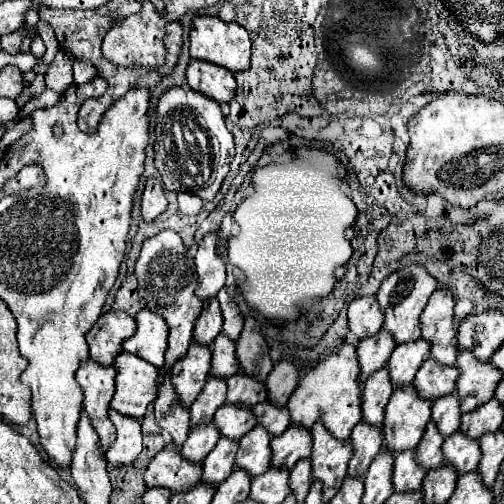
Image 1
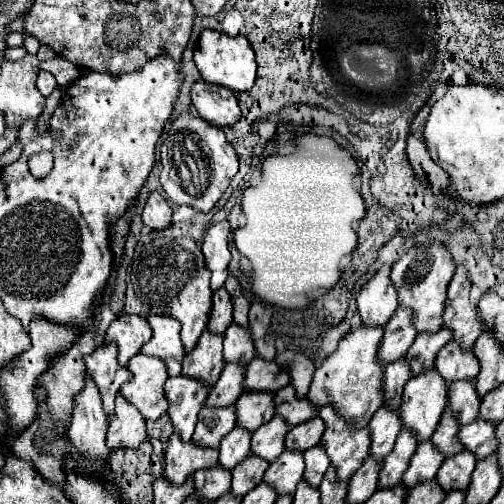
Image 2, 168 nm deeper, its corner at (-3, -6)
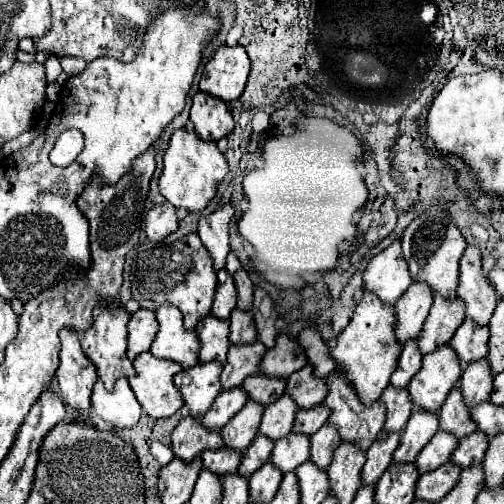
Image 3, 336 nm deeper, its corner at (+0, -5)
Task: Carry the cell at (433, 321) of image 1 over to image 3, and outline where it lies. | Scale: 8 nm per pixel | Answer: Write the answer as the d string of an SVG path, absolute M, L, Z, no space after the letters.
M466 246L460 260L458 298L464 298L466 302L466 316L474 318L482 326L488 324L498 296L482 270L482 254L476 246Z

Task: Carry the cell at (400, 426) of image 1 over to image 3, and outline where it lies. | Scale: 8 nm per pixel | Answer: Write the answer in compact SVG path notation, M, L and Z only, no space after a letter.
M444 344L438 350L422 358L420 372L408 384L410 398L416 408L438 412L444 404L448 392L456 386L462 374L460 358L454 354L454 348Z

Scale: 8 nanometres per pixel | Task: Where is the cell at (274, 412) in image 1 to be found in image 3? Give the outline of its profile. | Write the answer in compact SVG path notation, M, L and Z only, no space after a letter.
M306 364L302 370L288 376L286 392L294 398L298 408L310 408L324 402L328 394L328 386L322 378L316 378L314 368Z

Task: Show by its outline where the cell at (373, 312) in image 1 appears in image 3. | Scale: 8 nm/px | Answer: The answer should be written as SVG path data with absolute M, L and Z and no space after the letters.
M400 240L376 254L364 270L366 290L372 290L384 304L394 304L412 284L408 262L402 256Z

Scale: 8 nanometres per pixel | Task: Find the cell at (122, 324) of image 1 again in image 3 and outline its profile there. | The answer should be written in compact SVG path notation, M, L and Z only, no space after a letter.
M140 308L136 314L132 314L128 322L128 358L134 360L138 354L148 352L156 332L158 332L158 320L154 310Z

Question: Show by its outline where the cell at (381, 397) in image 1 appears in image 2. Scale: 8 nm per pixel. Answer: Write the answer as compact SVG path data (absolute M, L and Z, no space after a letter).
M403 359L385 365L385 373L383 373L383 407L397 411L399 403L401 403L401 393L403 393L403 385L411 379L411 371L407 371L407 363L403 363Z

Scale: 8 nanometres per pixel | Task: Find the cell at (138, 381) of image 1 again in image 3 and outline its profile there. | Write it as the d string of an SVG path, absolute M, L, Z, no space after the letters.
M142 352L132 360L132 364L136 376L130 378L130 388L148 416L168 418L182 408L182 394L172 380L174 374L182 370L178 362Z

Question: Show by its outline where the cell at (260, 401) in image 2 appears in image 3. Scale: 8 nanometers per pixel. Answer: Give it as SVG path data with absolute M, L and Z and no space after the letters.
M254 374L244 380L242 388L246 390L250 400L268 406L270 402L280 398L280 394L284 394L286 380L284 378L268 378L264 374Z

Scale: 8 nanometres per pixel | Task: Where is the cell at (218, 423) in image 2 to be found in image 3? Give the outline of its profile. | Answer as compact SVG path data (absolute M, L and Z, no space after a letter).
M242 386L224 390L224 392L214 400L212 408L204 414L202 424L204 424L208 430L220 430L246 402L248 402L248 396L246 396L246 392L242 390Z

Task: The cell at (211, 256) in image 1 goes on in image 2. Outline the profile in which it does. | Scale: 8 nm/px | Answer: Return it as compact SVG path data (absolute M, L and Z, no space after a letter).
M229 221L213 223L203 237L201 251L205 255L205 265L211 271L211 291L221 289L227 279L227 265L231 259L227 239L229 239Z

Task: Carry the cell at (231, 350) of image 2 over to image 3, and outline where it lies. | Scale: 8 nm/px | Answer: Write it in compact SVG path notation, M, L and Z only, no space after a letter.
M234 308L230 314L230 342L250 344L256 342L256 324L250 310Z

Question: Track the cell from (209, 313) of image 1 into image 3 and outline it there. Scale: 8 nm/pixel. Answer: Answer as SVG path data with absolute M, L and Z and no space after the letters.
M222 268L222 270L218 272L218 288L216 288L216 298L214 298L212 314L214 314L216 318L226 320L226 318L230 316L230 312L236 308L236 300L238 300L238 294L236 294L234 280L232 280L232 276L228 274L228 270Z

